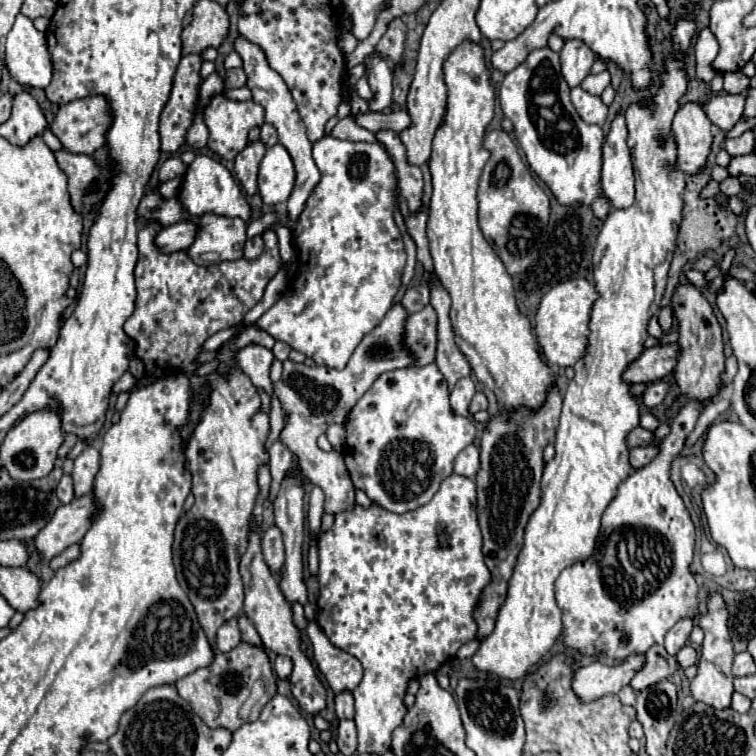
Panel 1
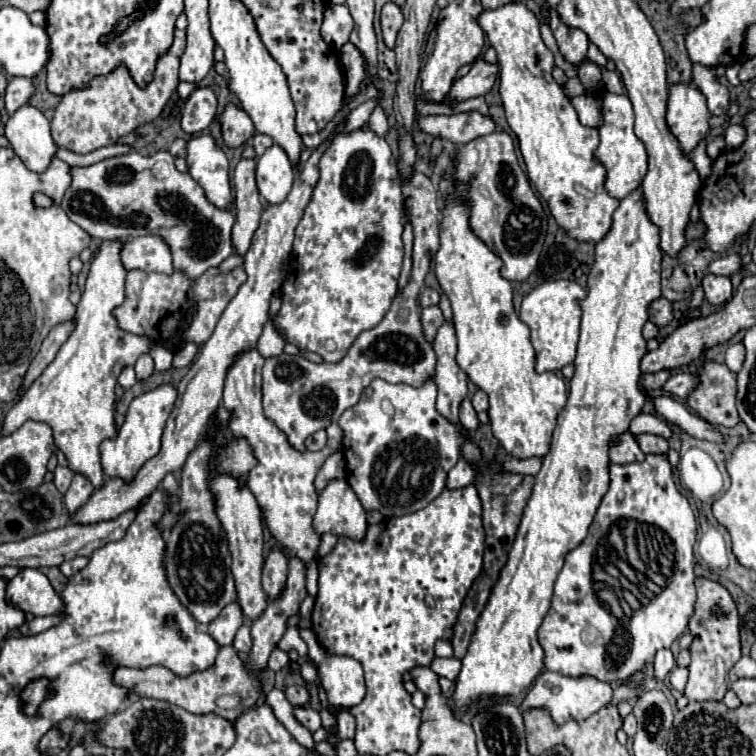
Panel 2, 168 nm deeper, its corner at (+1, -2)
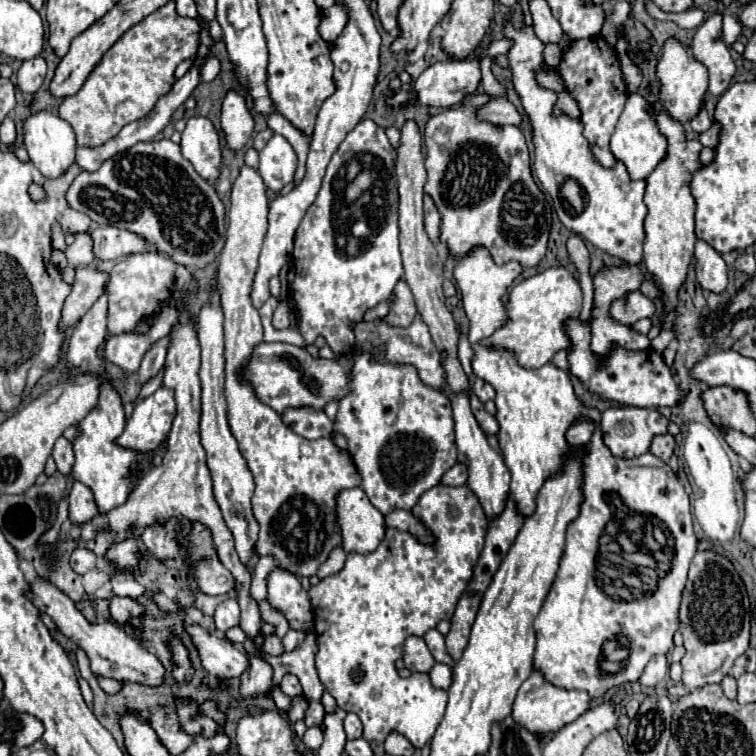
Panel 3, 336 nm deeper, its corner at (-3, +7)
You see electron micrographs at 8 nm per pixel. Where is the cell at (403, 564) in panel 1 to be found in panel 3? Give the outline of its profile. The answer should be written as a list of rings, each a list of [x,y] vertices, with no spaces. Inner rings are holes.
[[[438,484],[430,488],[418,504],[412,508],[412,514],[420,518],[420,522],[434,536],[434,544],[422,544],[410,532],[400,532],[396,528],[388,528],[380,546],[370,554],[350,552],[346,564],[340,572],[320,580],[314,588],[310,588],[312,610],[314,610],[314,630],[318,638],[316,652],[316,670],[320,682],[326,692],[334,696],[336,704],[342,710],[356,712],[364,724],[362,738],[368,742],[384,742],[388,734],[398,732],[406,736],[414,748],[422,748],[436,732],[448,696],[444,690],[436,690],[424,674],[416,674],[410,678],[400,678],[396,672],[396,656],[404,654],[404,642],[408,636],[424,636],[428,630],[436,628],[440,620],[450,620],[456,608],[456,602],[468,580],[472,578],[472,568],[484,548],[484,538],[488,530],[488,516],[480,506],[476,494],[464,484],[460,488],[450,488]],[[450,508],[456,508],[458,514],[450,514]],[[354,668],[362,668],[364,680],[358,688],[348,688],[348,672]]]

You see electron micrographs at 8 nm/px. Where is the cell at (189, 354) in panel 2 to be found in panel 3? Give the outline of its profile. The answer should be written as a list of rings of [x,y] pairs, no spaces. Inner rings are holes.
[[[163,368],[162,370],[153,378],[151,378],[146,384],[141,388],[140,394],[136,399],[135,403],[137,404],[144,398],[152,395],[160,386],[162,386],[163,379]]]

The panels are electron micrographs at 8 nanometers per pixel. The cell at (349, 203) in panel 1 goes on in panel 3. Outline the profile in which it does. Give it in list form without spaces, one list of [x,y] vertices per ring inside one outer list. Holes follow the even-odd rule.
[[[368,118],[360,120],[334,152],[322,180],[322,188],[314,204],[304,214],[300,230],[296,232],[292,252],[292,300],[298,312],[298,332],[308,344],[322,336],[338,356],[348,354],[354,348],[354,334],[350,324],[360,322],[366,310],[376,308],[382,300],[388,300],[396,282],[404,274],[398,240],[398,182],[394,174],[394,162],[396,150],[392,148],[386,132]],[[356,178],[368,178],[370,182],[366,188],[358,188],[354,186]]]

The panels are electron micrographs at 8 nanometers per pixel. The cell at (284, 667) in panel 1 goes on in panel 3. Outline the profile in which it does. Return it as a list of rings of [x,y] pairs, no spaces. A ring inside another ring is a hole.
[[[268,636],[268,638],[264,640],[264,652],[270,654],[270,656],[280,656],[280,654],[284,654],[282,638],[278,638],[278,636]]]

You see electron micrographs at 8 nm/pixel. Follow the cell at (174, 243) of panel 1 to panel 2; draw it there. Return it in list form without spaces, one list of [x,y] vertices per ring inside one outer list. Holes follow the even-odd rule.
[[[154,235],[126,239],[122,243],[120,261],[126,271],[140,269],[140,271],[160,271],[166,275],[174,273],[168,245]]]

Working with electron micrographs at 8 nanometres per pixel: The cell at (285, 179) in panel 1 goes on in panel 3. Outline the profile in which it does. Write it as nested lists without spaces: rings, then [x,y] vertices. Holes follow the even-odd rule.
[[[274,134],[272,140],[268,140],[268,144],[260,150],[258,172],[270,190],[280,192],[292,182],[296,164],[298,160],[290,142],[284,136]]]

